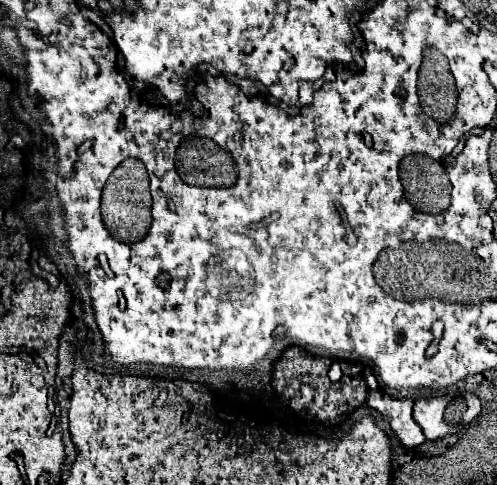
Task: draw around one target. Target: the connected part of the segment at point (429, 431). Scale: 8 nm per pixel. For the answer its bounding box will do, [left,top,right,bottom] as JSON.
[414,392,480,440]

